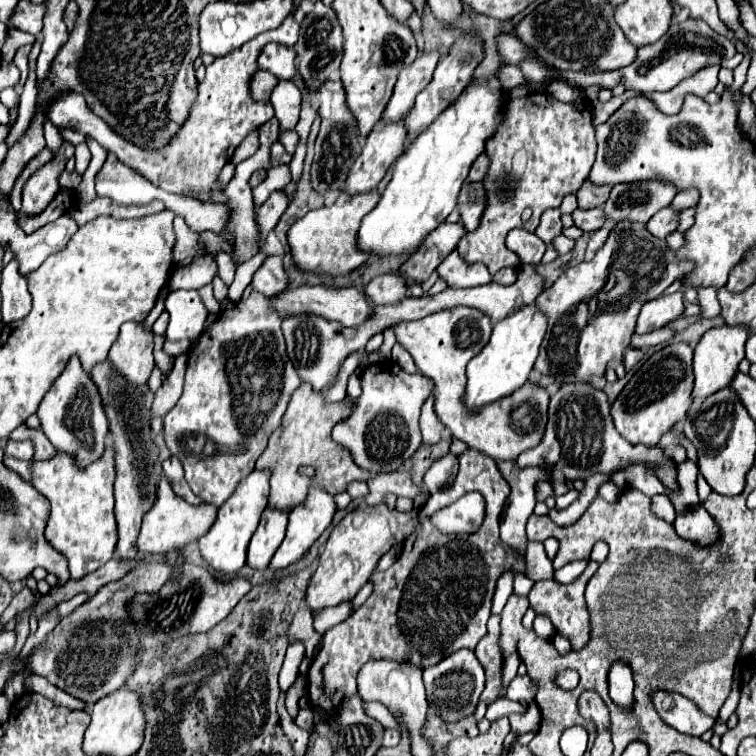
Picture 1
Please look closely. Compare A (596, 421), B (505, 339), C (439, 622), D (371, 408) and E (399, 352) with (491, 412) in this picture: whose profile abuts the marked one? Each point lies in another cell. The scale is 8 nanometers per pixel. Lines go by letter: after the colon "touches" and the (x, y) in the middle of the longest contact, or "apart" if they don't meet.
A: touches (543, 432)
B: touches (466, 380)
C: touches (483, 453)
D: touches (428, 380)
E: touches (410, 354)

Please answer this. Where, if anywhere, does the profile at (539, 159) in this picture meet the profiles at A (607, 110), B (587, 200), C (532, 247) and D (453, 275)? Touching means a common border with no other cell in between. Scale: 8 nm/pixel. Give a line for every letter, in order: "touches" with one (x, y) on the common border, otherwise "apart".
A: touches (591, 114)
B: touches (581, 186)
C: touches (509, 248)
D: touches (474, 262)

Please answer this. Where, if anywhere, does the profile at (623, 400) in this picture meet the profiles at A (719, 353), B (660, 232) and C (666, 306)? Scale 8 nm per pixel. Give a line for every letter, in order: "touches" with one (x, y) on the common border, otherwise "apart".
A: touches (693, 374)
B: apart
C: apart

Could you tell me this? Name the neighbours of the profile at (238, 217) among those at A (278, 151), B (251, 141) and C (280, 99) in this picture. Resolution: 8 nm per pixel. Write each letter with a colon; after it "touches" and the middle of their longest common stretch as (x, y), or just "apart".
A: touches (270, 153)
B: touches (255, 151)
C: touches (277, 121)

